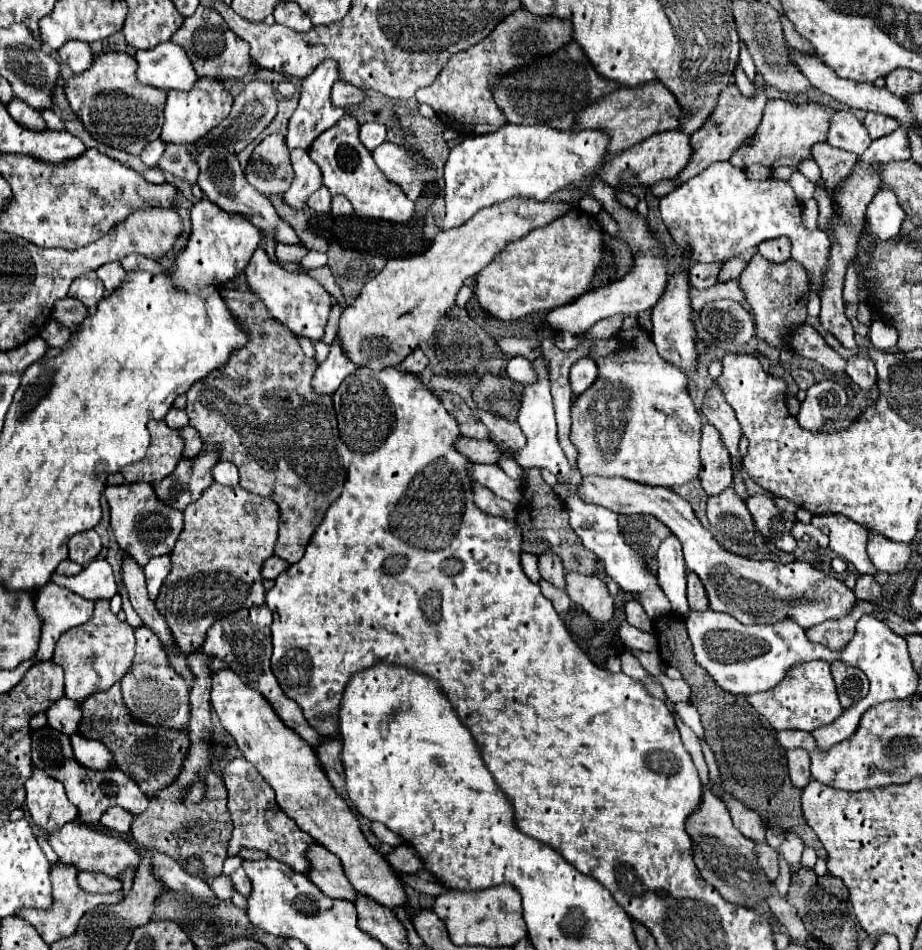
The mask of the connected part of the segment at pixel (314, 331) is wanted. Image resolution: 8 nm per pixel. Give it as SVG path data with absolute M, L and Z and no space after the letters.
M258 248L246 266L246 284L264 302L268 314L282 326L292 330L296 336L306 336L310 340L320 340L324 336L324 326L328 322L328 312L332 308L332 296L308 274L288 272L274 264L264 248Z

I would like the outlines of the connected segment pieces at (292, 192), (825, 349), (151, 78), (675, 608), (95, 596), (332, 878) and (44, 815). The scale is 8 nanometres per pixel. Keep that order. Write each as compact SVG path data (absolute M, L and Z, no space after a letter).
M294 148L290 152L290 160L294 166L294 180L282 198L290 208L304 210L306 200L322 186L322 174L320 168L310 160L308 152L302 148Z
M808 324L800 326L800 330L796 330L796 334L790 338L790 344L796 354L816 360L820 366L824 366L826 370L830 370L834 374L846 374L846 360L838 352L834 352L824 342L824 338Z
M170 40L152 50L138 50L136 60L136 78L160 90L190 90L198 78L184 50Z
M670 534L658 548L658 586L668 596L672 612L684 616L690 608L686 602L686 564L680 540Z
M94 560L90 562L80 574L76 576L60 576L54 574L52 582L70 588L78 596L86 600L100 600L100 598L112 598L116 594L116 582L112 566L106 560Z
M314 846L314 850L308 850L308 858L312 858L312 874L308 874L308 878L324 894L350 902L356 900L356 890L344 874L342 860L336 854L326 850L324 846Z
M34 768L34 774L26 786L26 806L32 824L46 834L54 834L66 822L78 818L78 810L68 802L64 786L38 768Z

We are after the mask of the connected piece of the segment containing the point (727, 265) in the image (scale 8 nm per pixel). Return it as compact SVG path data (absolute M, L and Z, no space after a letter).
M730 258L724 262L720 274L718 274L718 282L728 282L728 280L734 280L740 276L740 272L744 270L746 262L740 260L740 258Z

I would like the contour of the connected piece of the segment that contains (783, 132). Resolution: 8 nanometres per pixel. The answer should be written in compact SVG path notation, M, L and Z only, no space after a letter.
M782 98L768 100L762 122L760 122L754 138L748 144L740 146L728 162L740 170L746 170L752 164L762 164L770 170L776 170L780 166L790 166L790 168L798 170L800 162L812 158L812 146L828 140L830 120L832 120L832 108L826 104L820 104L820 102L804 100L804 102L796 104L790 100L782 100Z

